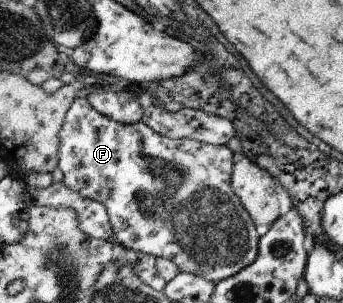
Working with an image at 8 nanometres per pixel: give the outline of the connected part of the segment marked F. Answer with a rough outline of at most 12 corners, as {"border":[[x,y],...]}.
{"border":[[85,98],[63,184],[124,249],[218,283],[260,253],[232,148]]}

